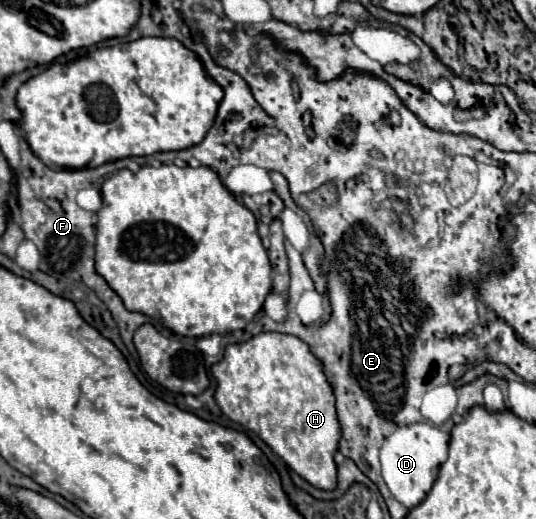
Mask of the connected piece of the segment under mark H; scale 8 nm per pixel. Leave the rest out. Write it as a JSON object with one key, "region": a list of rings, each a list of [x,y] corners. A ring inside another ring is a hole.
{"region":[[[262,332],[248,342],[228,344],[224,358],[212,366],[218,382],[216,402],[222,412],[256,432],[296,474],[322,490],[336,488],[334,454],[342,430],[334,408],[334,390],[322,362],[296,336]]]}

